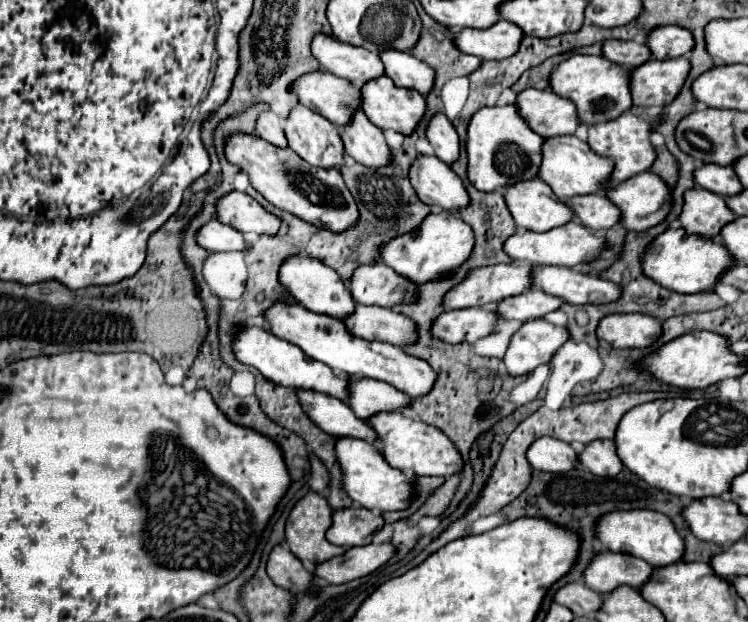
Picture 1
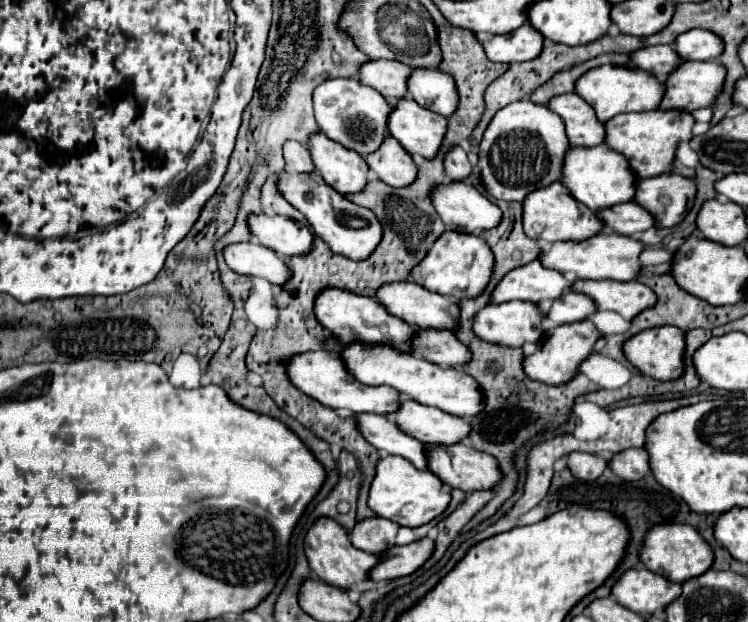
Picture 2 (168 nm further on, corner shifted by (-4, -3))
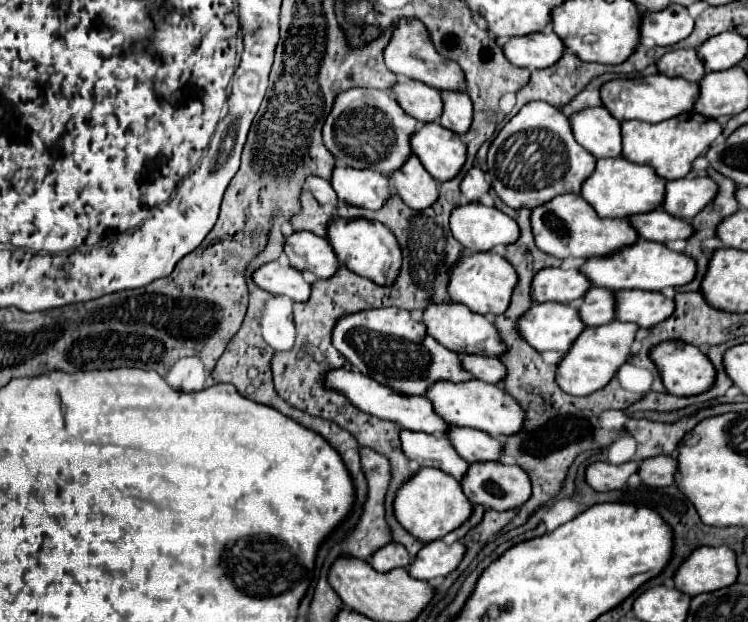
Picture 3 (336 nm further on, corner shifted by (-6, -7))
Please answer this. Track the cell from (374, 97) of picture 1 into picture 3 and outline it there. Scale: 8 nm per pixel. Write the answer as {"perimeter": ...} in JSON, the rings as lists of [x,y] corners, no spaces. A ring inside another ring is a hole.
{"perimeter":[[[435,121],[423,123],[423,127],[411,135],[409,143],[411,151],[437,181],[453,179],[465,163],[463,137]]]}

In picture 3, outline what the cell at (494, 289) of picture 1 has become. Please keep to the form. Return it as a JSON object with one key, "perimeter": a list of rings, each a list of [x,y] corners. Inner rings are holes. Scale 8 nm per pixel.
{"perimeter":[[[569,257],[560,267],[545,267],[535,273],[531,281],[533,303],[573,303],[579,301],[589,289],[589,279],[579,273],[584,259]]]}

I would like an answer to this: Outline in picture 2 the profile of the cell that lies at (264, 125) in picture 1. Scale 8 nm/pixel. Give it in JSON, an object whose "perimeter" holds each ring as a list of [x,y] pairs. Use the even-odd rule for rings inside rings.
{"perimeter":[[[287,141],[283,155],[285,155],[285,163],[287,163],[287,167],[285,167],[287,173],[313,173],[315,171],[315,165],[311,163],[311,153],[301,143]]]}

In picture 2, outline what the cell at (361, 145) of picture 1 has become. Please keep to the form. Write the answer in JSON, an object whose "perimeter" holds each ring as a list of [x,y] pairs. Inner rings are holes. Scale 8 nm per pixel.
{"perimeter":[[[395,137],[385,139],[379,151],[369,155],[365,161],[369,169],[391,187],[407,187],[415,181],[417,165]]]}

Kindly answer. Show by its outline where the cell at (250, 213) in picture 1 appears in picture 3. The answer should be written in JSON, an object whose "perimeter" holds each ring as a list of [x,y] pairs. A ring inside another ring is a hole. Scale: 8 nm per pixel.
{"perimeter":[[[295,231],[293,235],[285,237],[283,251],[289,257],[291,267],[299,271],[311,271],[321,279],[331,277],[339,267],[329,241],[309,231]]]}

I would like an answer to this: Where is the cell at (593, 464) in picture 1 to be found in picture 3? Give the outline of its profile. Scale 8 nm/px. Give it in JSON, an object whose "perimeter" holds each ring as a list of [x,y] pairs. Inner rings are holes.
{"perimeter":[[[653,457],[639,463],[637,475],[649,487],[667,487],[673,485],[675,471],[677,471],[677,463],[673,457]]]}

